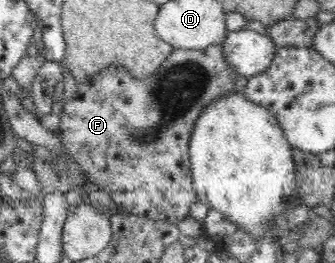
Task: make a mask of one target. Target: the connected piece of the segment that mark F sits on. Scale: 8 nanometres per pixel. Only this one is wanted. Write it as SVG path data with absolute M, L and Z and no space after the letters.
M222 44L206 47L204 49L173 49L169 55L168 60L160 67L160 70L147 79L136 79L132 74L126 72L126 70L118 67L105 68L101 73L90 77L82 83L77 83L77 97L66 102L63 107L63 112L60 114L60 125L56 132L59 139L63 142L66 149L64 155L55 155L51 153L54 162L48 164L42 160L35 160L33 165L33 172L37 175L37 179L40 182L41 195L52 193L53 191L81 191L82 189L82 176L86 176L87 180L91 184L96 185L98 189L107 191L114 200L116 205L119 205L120 209L128 214L134 214L139 216L146 216L153 220L160 220L171 224L180 223L189 214L191 205L198 201L197 195L193 186L193 179L191 174L190 154L188 152L190 139L192 136L193 125L198 119L198 115L204 111L204 107L208 107L212 101L228 95L228 93L234 92L234 83L237 74L229 67L229 64L224 58L224 52L222 51Z

